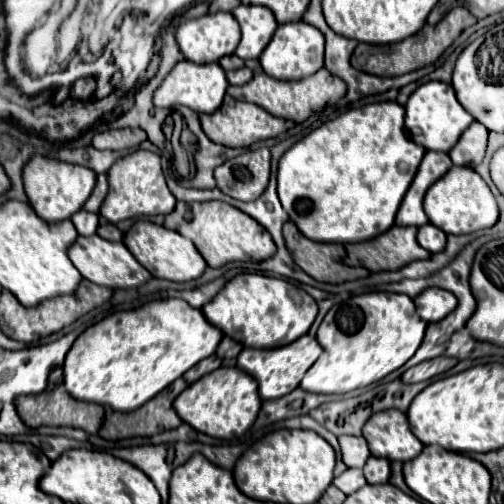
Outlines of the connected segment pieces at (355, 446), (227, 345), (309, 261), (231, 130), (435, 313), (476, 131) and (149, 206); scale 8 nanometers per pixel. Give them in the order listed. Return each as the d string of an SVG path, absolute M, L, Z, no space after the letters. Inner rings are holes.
M338 436L342 462L348 468L362 468L370 456L364 436Z
M224 336L224 338L222 338L222 344L218 346L216 356L218 356L218 358L222 358L222 360L224 360L224 358L236 358L236 356L240 354L240 350L242 350L242 348L244 348L242 344L238 344L236 340L230 340L228 336Z
M292 222L284 224L284 240L290 256L294 256L294 262L318 282L340 284L370 274L364 268L350 268L342 262L342 244L318 244L302 236Z
M226 96L224 102L222 102L222 106L216 112L212 112L212 114L200 114L200 122L202 122L204 134L210 140L214 140L216 144L228 146L228 148L248 148L250 144L254 144L258 140L274 138L280 132L286 132L288 128L294 126L294 122L290 122L290 120L276 118L276 116L268 114L264 108L260 108L260 106L250 104L250 102L234 100L232 96Z
M426 288L416 298L414 304L418 308L418 314L426 322L438 322L446 318L458 304L456 296L442 288Z
M472 122L470 128L460 136L456 146L448 152L452 162L456 166L476 166L482 162L484 152L486 152L486 140L488 140L488 130L480 122Z
M136 150L132 154L118 158L108 170L108 196L104 198L104 204L100 206L98 214L104 216L108 222L116 224L120 220L138 218L138 216L168 214L174 206L176 206L176 198L166 186L160 168L160 156L148 150Z

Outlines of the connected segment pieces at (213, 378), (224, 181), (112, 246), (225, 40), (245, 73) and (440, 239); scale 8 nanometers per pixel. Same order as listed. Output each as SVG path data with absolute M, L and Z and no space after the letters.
M218 368L190 384L174 400L174 410L198 432L214 438L238 438L256 420L260 404L262 398L258 396L258 382L250 374L240 372L240 368Z
M258 148L256 152L254 150L248 150L232 160L226 160L226 164L220 164L216 170L214 170L214 178L216 178L216 186L236 198L236 200L242 200L242 202L250 202L250 200L256 200L264 190L266 190L266 184L268 184L268 176L270 176L270 150L268 148Z
M98 234L78 236L76 242L72 242L72 246L68 248L68 258L86 280L106 288L136 288L150 280L150 272L142 264L138 264L138 260L122 242L110 242L100 238Z
M230 12L206 14L180 24L176 40L186 60L196 64L218 62L238 46L238 22Z
M240 68L240 70L226 72L226 76L228 76L230 84L246 84L246 82L252 80L252 70L250 68Z
M424 224L422 228L418 228L418 244L430 254L442 252L442 248L446 246L446 234L432 224Z

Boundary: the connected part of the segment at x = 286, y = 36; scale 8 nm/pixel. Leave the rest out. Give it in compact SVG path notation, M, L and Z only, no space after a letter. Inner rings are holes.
M306 22L280 24L270 44L264 48L260 64L264 72L276 80L300 80L312 76L324 66L324 34Z

